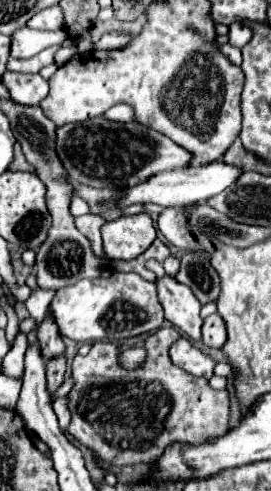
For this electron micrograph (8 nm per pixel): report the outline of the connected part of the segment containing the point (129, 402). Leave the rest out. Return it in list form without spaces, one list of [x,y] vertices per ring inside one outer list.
[[[162,327],[146,339],[148,359],[142,369],[124,371],[118,365],[118,345],[100,341],[94,343],[88,355],[76,355],[72,361],[72,377],[76,385],[70,391],[70,411],[72,419],[66,427],[66,433],[76,439],[80,445],[92,451],[96,457],[96,465],[114,465],[114,467],[128,467],[128,465],[154,465],[158,457],[164,453],[166,447],[172,443],[182,445],[202,445],[220,437],[228,427],[228,391],[216,391],[208,385],[208,379],[194,377],[184,369],[178,369],[168,355],[170,345],[178,339],[178,331],[170,327]]]

